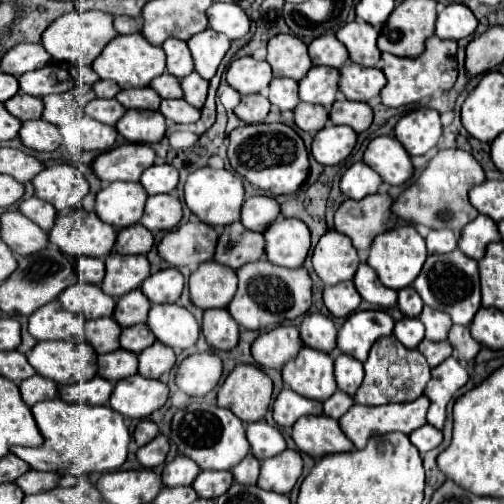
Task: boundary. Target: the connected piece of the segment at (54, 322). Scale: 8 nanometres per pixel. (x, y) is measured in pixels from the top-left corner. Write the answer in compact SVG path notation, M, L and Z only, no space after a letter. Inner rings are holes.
M53 299L29 317L29 333L37 341L71 339L75 335L75 323L77 317L65 311L57 299Z

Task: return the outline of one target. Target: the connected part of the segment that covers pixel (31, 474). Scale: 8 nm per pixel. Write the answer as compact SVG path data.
M29 469L15 483L23 489L25 495L33 495L33 493L55 489L57 487L57 481L59 481L59 473L45 473L45 471Z

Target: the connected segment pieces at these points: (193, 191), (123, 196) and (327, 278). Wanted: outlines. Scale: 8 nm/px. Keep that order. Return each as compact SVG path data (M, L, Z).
M201 167L193 171L187 181L185 181L185 203L187 207L203 221L209 225L231 225L231 221L239 219L241 205L243 205L243 181L227 171L227 169L211 169L211 167Z
M115 181L103 185L95 199L95 213L103 223L113 225L115 229L123 229L141 219L143 205L147 201L147 193L139 183Z
M335 229L327 231L313 249L313 269L325 285L337 285L353 279L359 267L359 255L351 239Z

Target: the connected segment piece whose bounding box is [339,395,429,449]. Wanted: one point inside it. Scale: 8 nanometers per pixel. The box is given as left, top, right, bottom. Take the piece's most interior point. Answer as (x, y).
(359, 423)

